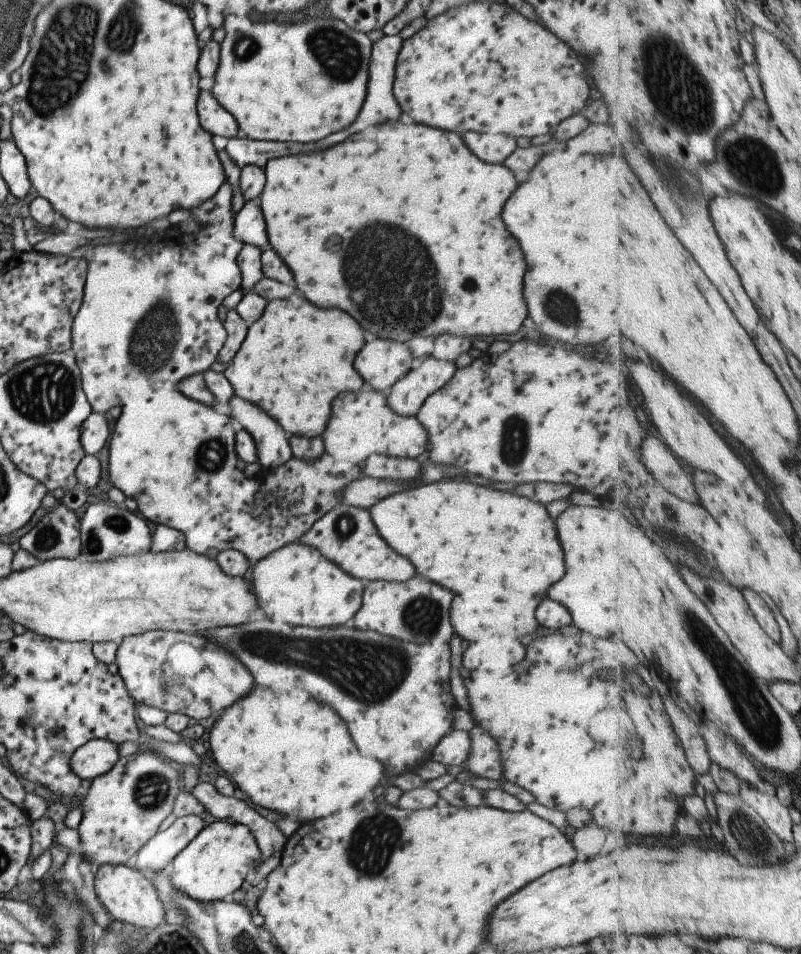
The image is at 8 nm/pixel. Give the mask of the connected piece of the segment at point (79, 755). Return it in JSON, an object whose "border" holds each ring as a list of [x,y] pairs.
{"border":[[[109,738],[88,740],[72,752],[69,766],[80,780],[91,780],[105,774],[117,762],[117,747]]]}

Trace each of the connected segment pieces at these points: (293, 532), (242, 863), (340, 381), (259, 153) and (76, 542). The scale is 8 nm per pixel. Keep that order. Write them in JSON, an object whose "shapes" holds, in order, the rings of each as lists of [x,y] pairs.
{"shapes":[[[[177,388],[169,392],[160,389],[145,400],[125,401],[120,409],[107,450],[111,485],[136,502],[136,511],[141,512],[145,520],[180,530],[190,551],[200,555],[209,549],[242,552],[246,561],[249,560],[242,577],[250,581],[253,564],[271,551],[302,537],[316,520],[340,504],[342,490],[363,475],[361,468],[337,466],[323,452],[319,458],[310,461],[288,458],[274,469],[265,469],[260,475],[247,478],[243,471],[235,467],[238,456],[233,450],[229,416],[186,397]]],[[[217,820],[205,825],[185,848],[178,852],[168,867],[171,884],[184,895],[199,903],[221,901],[227,894],[237,890],[244,879],[249,879],[260,850],[247,826],[228,820]]],[[[291,293],[289,298],[266,303],[262,315],[248,325],[245,338],[234,354],[230,365],[222,371],[235,395],[251,400],[265,410],[287,434],[317,436],[323,432],[329,406],[339,392],[357,392],[363,384],[361,376],[353,370],[353,356],[363,346],[361,326],[339,308],[317,308],[305,298]]],[[[241,134],[227,139],[224,151],[239,168],[245,165],[255,165],[264,168],[269,159],[295,154],[293,148],[289,148],[289,144],[254,141]]],[[[57,501],[51,509],[42,512],[39,521],[18,540],[18,543],[20,548],[33,555],[37,562],[80,558],[80,526],[77,516]]]]}

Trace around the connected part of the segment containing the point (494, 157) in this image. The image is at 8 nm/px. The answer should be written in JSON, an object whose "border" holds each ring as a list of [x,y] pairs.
{"border":[[[467,132],[463,136],[467,148],[479,158],[485,160],[489,164],[501,164],[513,150],[517,147],[515,145],[515,138],[512,136],[489,136],[489,134],[475,134],[475,132]]]}

